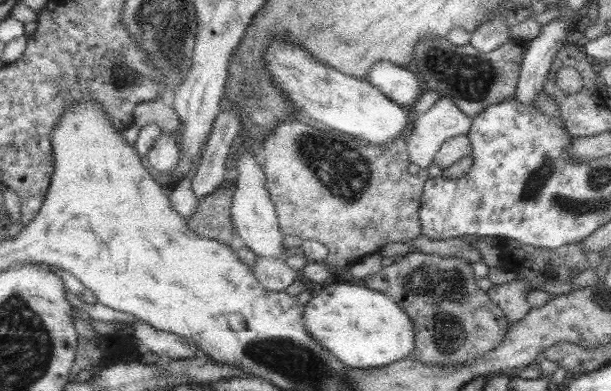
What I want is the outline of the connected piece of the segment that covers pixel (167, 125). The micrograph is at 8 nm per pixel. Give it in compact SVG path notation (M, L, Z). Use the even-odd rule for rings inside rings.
M162 98L142 102L135 110L134 122L139 127L158 124L168 134L175 135L182 129L182 120L174 106L167 104Z

